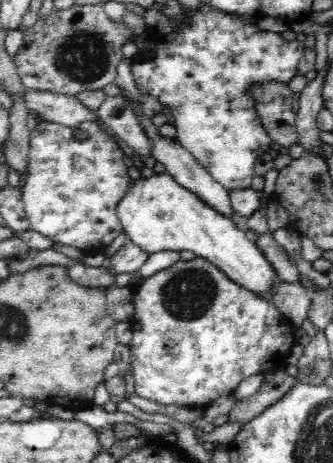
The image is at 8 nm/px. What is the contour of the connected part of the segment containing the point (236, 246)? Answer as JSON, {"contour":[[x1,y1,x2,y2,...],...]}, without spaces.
{"contour":[[168,173,141,178,131,184,118,203,117,215,129,240,148,255,166,250,178,254,181,251,193,252,196,257,212,262,241,288,272,303,280,280,260,248,237,228,231,218,213,206,207,206,197,194,180,186]]}

